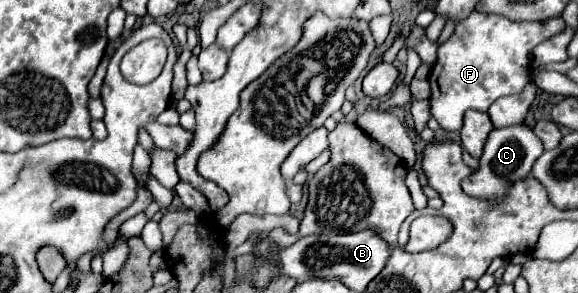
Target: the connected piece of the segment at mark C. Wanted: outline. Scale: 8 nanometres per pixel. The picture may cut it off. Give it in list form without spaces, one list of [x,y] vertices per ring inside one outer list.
[[[526,123],[510,125],[510,127],[504,127],[504,129],[492,129],[490,139],[484,147],[484,153],[480,157],[480,167],[468,179],[464,179],[462,187],[472,197],[496,201],[496,199],[504,197],[506,189],[512,183],[524,179],[532,171],[534,161],[542,153],[544,153],[544,147],[540,145],[540,139],[532,133],[532,129]]]

